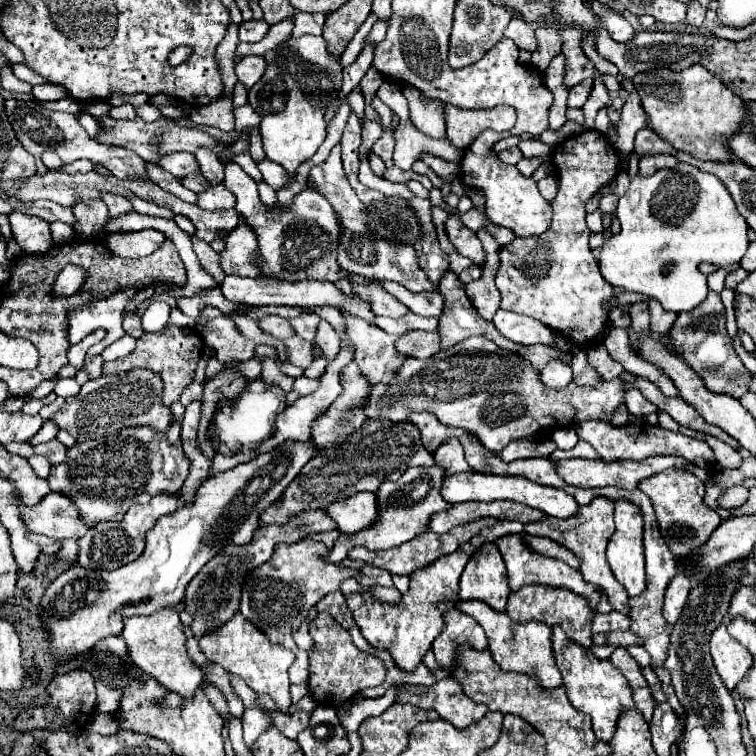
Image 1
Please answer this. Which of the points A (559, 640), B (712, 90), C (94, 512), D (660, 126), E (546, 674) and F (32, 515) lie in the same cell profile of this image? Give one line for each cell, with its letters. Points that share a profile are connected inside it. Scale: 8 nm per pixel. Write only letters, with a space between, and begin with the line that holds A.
A
B D
C
E
F

